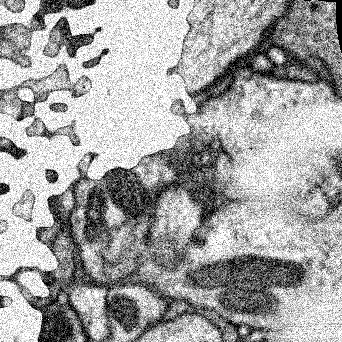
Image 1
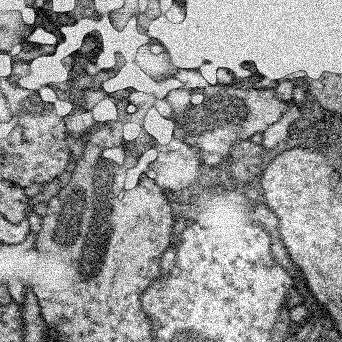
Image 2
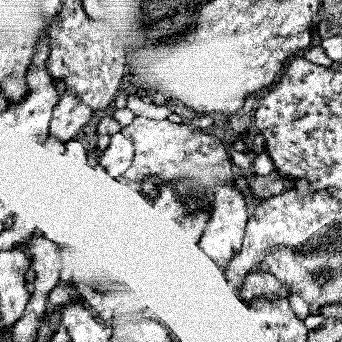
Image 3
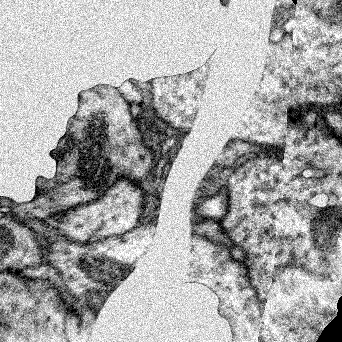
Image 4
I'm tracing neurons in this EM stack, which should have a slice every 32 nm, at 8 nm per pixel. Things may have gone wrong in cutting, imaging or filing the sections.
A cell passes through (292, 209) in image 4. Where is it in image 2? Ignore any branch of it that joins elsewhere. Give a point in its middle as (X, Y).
(229, 290)

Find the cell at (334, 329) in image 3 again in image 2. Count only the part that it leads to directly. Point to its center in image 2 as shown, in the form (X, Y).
(10, 202)

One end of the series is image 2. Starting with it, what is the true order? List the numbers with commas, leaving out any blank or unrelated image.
2, 1, 4, 3

